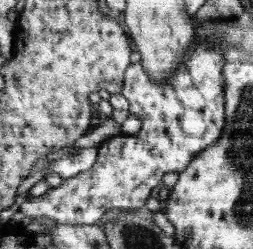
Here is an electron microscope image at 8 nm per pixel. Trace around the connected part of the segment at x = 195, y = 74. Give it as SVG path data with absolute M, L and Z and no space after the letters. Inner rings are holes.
M202 40L200 46L196 46L192 55L188 56L188 61L184 63L183 66L176 68L176 74L172 74L172 78L166 78L166 80L153 80L151 76L147 74L146 68L143 66L142 62L132 63L130 69L127 70L126 78L124 79L123 90L121 91L122 95L125 95L130 100L129 111L136 114L140 121L142 121L142 127L140 131L135 136L126 136L126 135L112 135L108 136L107 140L104 140L98 147L98 157L96 158L95 165L91 167L90 170L84 171L82 174L78 174L70 179L64 180L62 184L55 188L50 188L50 191L42 196L33 197L22 203L18 211L22 211L30 217L49 217L53 219L58 224L70 224L74 226L82 225L94 225L98 222L98 219L108 211L108 209L120 208L120 209L140 209L146 205L146 199L150 197L152 189L160 185L162 177L166 173L180 173L184 171L190 165L192 161L200 153L214 145L220 139L220 135L223 135L224 126L227 125L227 112L226 112L226 85L227 80L226 76L223 74L224 65L226 65L226 59L224 54L226 49L222 45L214 45L212 42Z

